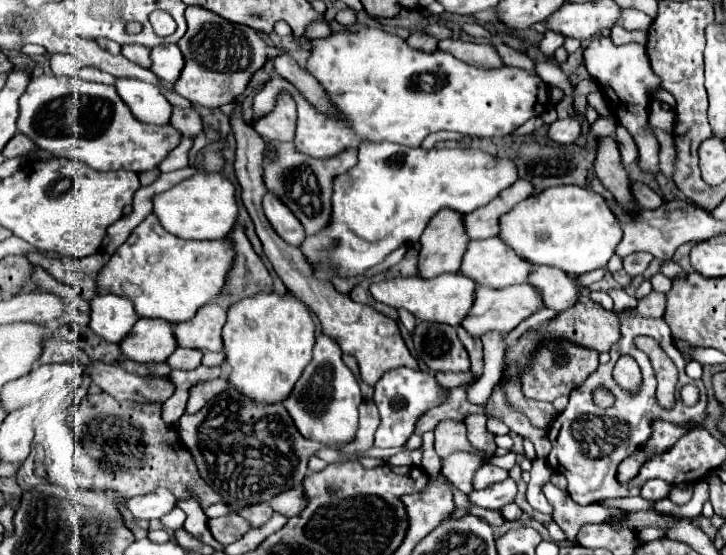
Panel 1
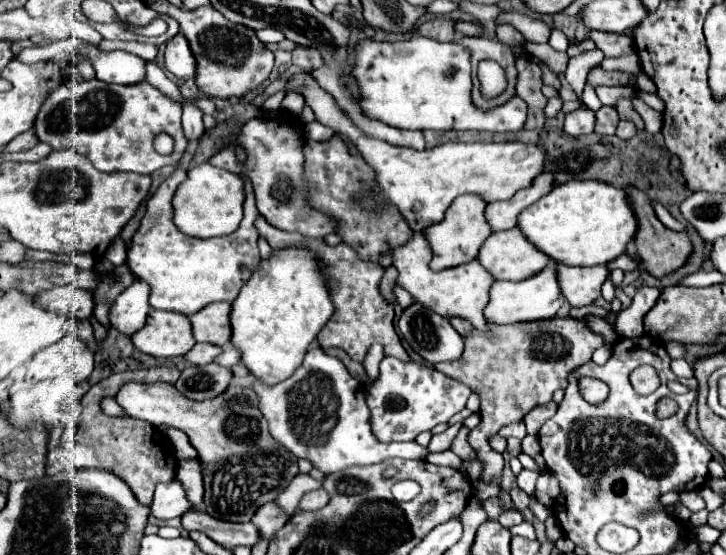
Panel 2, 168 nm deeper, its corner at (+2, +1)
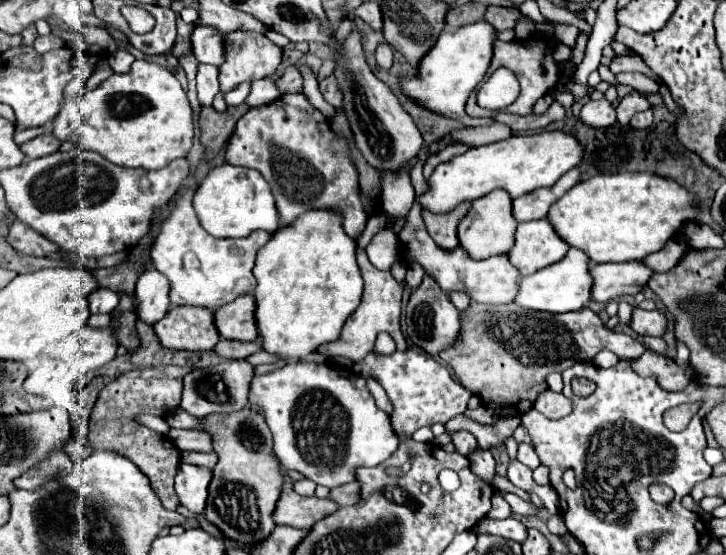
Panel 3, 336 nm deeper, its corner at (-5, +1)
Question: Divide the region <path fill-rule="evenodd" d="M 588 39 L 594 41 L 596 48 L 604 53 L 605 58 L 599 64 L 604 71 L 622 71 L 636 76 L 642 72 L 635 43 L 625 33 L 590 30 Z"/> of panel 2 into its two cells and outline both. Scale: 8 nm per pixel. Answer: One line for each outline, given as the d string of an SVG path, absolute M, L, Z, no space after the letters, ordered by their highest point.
M590 30L588 39L594 41L596 48L602 50L605 58L615 58L621 55L635 53L635 43L625 33L608 33Z
M636 52L615 58L604 58L599 66L604 71L622 71L636 76L642 72L639 57Z

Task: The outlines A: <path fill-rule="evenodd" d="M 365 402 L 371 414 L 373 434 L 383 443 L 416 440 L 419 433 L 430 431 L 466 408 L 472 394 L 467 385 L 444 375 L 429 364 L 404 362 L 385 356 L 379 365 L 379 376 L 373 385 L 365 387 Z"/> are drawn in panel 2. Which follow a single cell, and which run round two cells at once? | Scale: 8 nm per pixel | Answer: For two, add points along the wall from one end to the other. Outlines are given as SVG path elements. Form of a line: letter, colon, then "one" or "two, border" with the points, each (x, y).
A: one

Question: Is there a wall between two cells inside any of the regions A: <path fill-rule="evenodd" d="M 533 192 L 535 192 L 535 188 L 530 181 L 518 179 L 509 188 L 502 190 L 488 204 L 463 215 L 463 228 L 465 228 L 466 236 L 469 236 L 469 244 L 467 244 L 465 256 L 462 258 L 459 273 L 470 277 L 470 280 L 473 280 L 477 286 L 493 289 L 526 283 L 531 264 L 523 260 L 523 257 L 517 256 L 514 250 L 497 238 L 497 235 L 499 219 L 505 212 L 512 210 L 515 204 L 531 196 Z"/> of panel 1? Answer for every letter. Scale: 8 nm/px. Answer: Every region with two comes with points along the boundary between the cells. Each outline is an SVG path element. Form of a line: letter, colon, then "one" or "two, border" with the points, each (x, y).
A: two, border (496, 237), (491, 236), (469, 241)

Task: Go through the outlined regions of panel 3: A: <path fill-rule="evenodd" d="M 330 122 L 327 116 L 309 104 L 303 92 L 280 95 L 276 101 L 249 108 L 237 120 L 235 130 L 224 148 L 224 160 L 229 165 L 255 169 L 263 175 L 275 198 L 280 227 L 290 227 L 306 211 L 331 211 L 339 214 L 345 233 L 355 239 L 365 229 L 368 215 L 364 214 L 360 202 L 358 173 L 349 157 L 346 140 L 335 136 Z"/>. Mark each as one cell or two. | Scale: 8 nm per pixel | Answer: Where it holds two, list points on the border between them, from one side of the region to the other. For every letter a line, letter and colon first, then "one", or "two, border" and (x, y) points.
A: one

